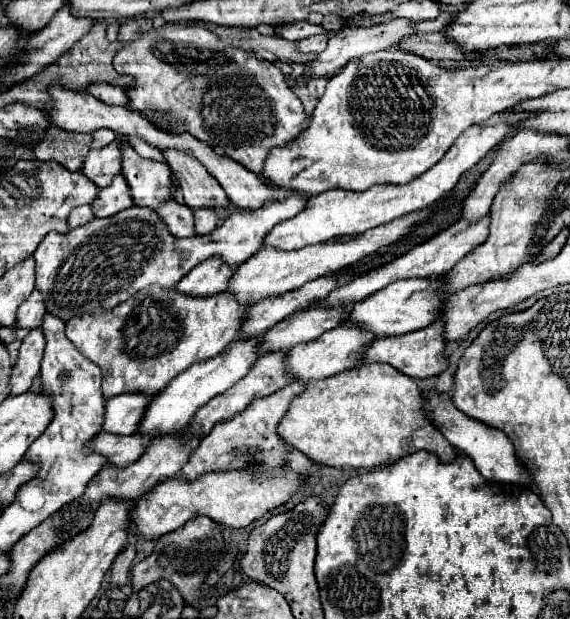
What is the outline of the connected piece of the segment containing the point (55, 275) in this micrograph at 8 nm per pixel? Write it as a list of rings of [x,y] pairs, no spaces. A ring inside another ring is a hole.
[[[293,193],[283,201],[263,205],[259,211],[235,211],[211,235],[187,237],[187,239],[179,239],[179,237],[171,235],[171,231],[167,231],[167,225],[159,219],[159,215],[155,211],[147,211],[143,207],[131,207],[131,209],[125,209],[113,217],[107,217],[107,219],[93,219],[93,221],[89,221],[81,227],[75,227],[67,233],[51,231],[49,235],[45,235],[45,239],[39,243],[37,251],[33,253],[35,287],[43,293],[47,313],[57,315],[65,323],[69,319],[73,319],[75,315],[95,313],[97,309],[109,311],[109,309],[117,307],[119,303],[127,301],[129,297],[137,295],[139,291],[143,291],[149,285],[159,285],[163,289],[175,287],[193,267],[197,267],[199,263],[203,263],[211,257],[219,257],[229,267],[237,267],[239,263],[247,261],[255,251],[259,251],[261,241],[263,241],[265,233],[271,231],[271,227],[275,227],[283,219],[291,219],[293,215],[297,215],[305,207],[305,203],[307,203],[307,197]]]

